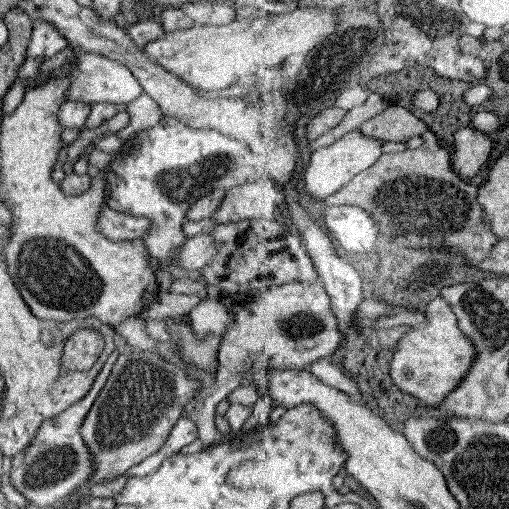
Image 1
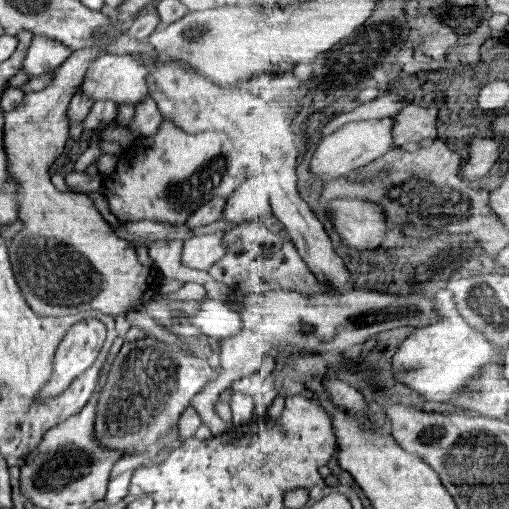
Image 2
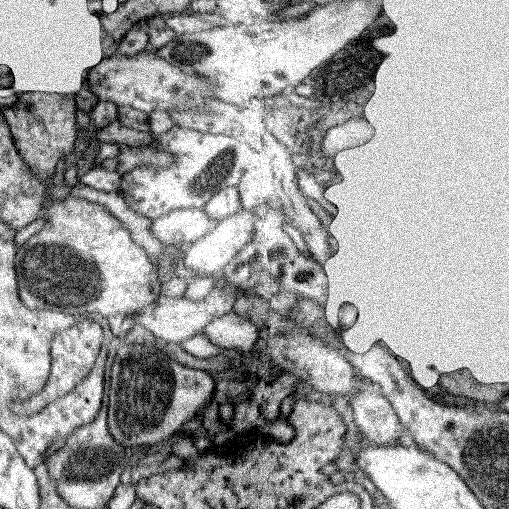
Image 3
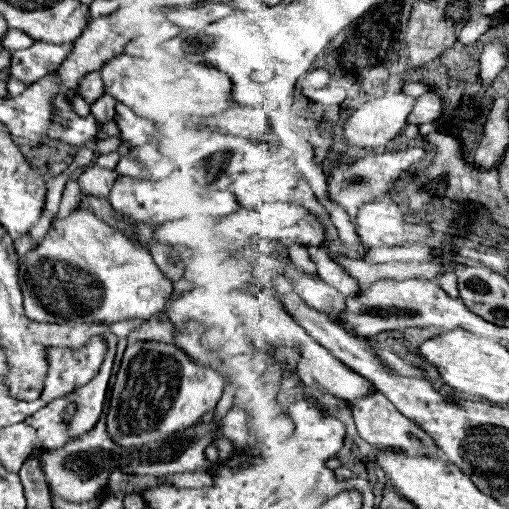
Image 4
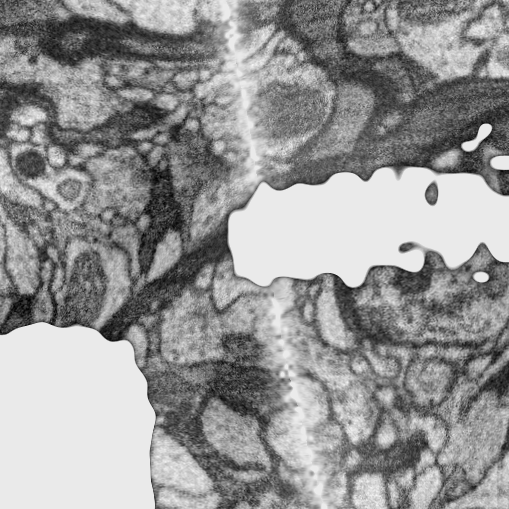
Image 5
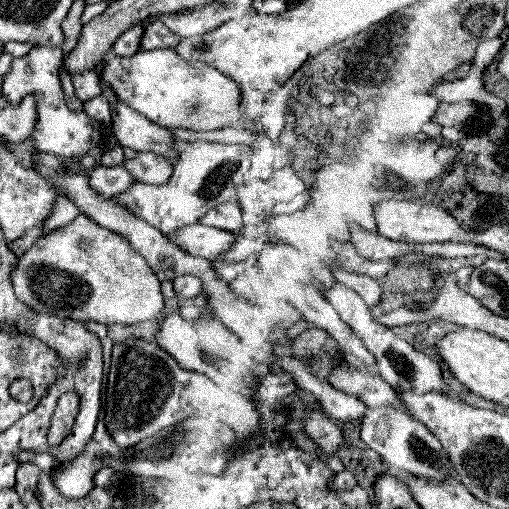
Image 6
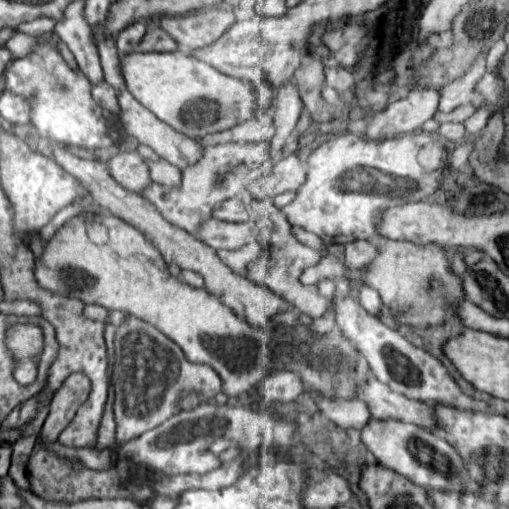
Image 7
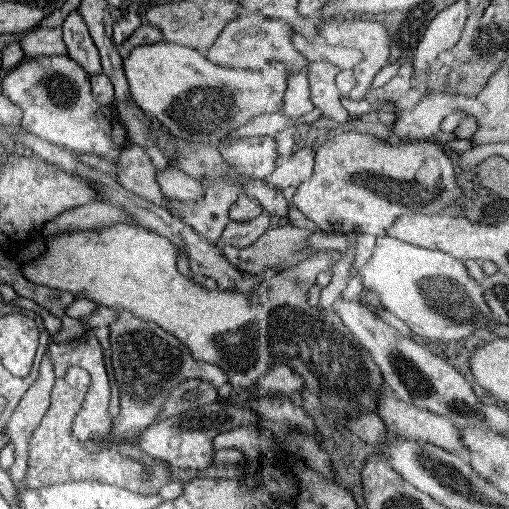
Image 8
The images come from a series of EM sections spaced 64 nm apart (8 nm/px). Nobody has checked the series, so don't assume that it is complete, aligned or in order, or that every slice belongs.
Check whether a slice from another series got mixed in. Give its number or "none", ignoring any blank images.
5

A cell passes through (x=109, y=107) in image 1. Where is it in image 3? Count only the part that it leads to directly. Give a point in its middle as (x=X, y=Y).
(x=106, y=113)

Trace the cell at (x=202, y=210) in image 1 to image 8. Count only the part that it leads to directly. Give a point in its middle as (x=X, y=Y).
(x=243, y=209)

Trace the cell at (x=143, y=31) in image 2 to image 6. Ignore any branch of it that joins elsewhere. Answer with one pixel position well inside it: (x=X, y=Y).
(x=128, y=44)

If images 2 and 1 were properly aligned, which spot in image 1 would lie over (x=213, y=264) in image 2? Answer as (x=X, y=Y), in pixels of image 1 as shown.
(x=218, y=264)

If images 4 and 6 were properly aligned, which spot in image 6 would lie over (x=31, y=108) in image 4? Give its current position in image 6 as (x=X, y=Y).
(x=24, y=115)

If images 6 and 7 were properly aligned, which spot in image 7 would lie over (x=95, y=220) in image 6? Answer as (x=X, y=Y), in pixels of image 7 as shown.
(x=105, y=209)

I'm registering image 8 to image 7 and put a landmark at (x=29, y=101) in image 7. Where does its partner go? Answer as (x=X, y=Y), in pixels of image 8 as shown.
(x=28, y=103)

